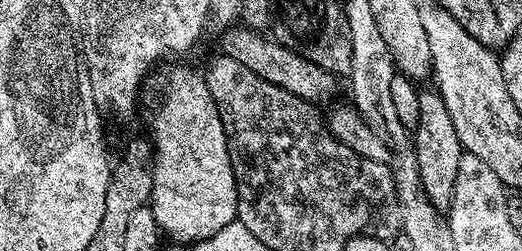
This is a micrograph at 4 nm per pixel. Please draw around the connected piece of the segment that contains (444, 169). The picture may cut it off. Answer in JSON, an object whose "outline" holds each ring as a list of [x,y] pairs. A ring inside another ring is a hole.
{"outline":[[[436,90],[419,91],[419,126],[412,137],[417,149],[419,182],[427,194],[431,206],[438,210],[448,210],[451,206],[451,194],[455,194],[455,178],[459,174],[459,158],[463,151],[459,134],[455,134],[455,125],[451,123],[451,114],[447,114],[445,99]]]}

